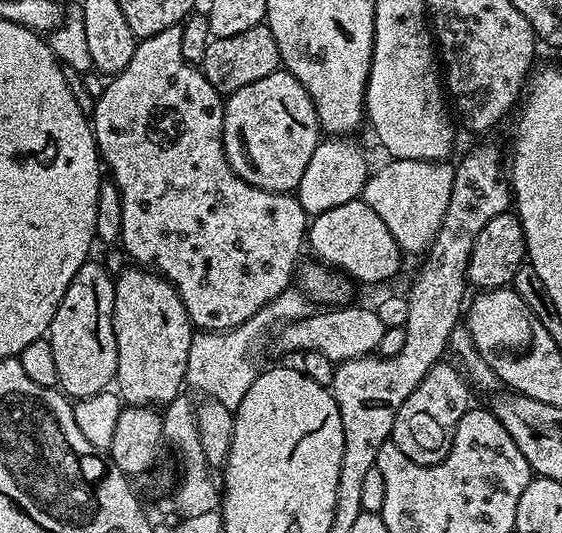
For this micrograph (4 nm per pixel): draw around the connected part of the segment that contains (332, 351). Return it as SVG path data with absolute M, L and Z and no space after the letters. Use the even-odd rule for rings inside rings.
M353 306L329 307L313 311L312 315L283 325L280 340L288 352L303 354L321 352L334 362L353 360L359 356L373 355L382 342L385 327L378 318L375 307L352 308Z

